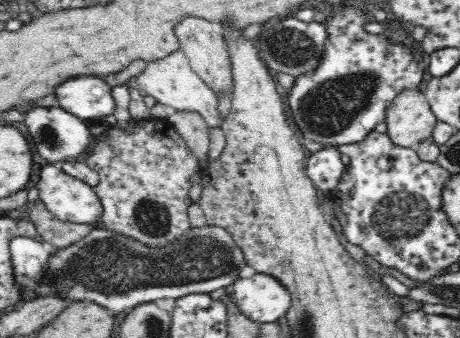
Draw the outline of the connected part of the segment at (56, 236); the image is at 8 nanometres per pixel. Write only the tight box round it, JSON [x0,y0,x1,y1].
[30,201,95,249]

